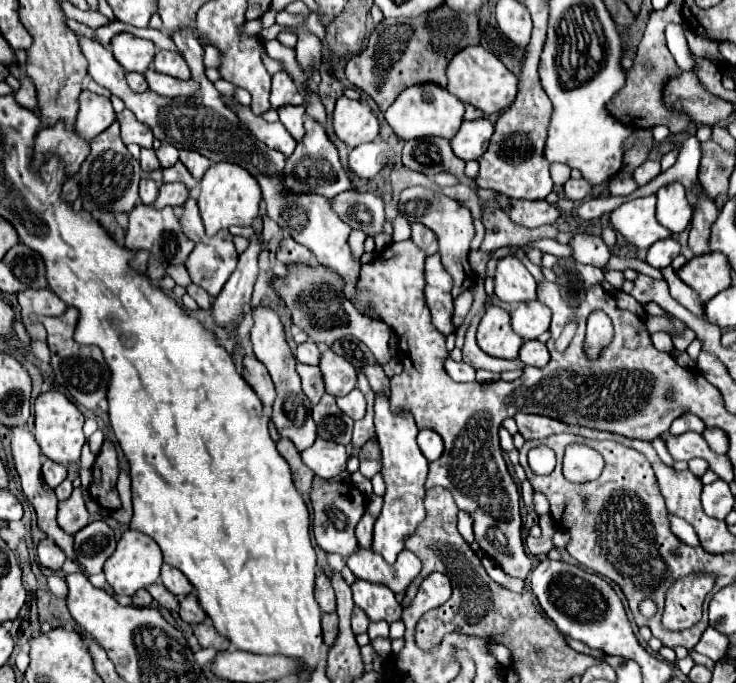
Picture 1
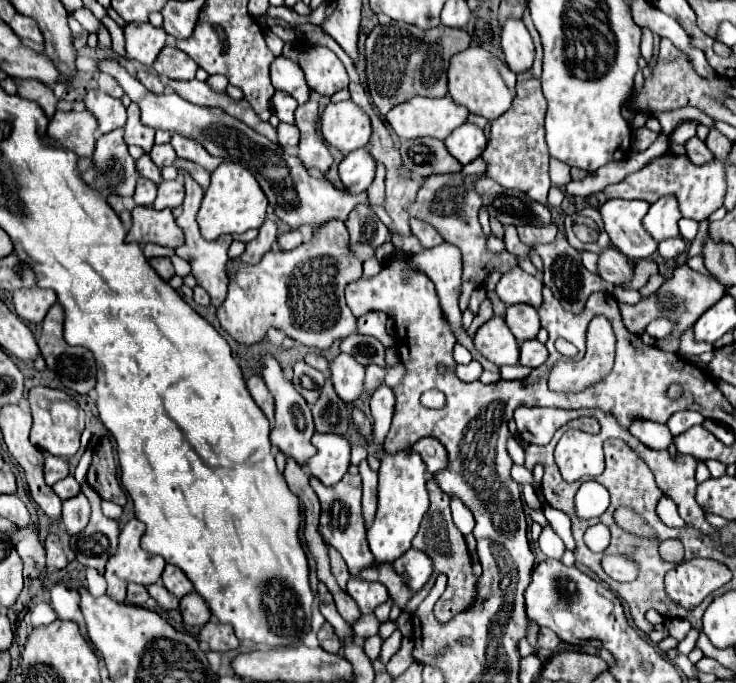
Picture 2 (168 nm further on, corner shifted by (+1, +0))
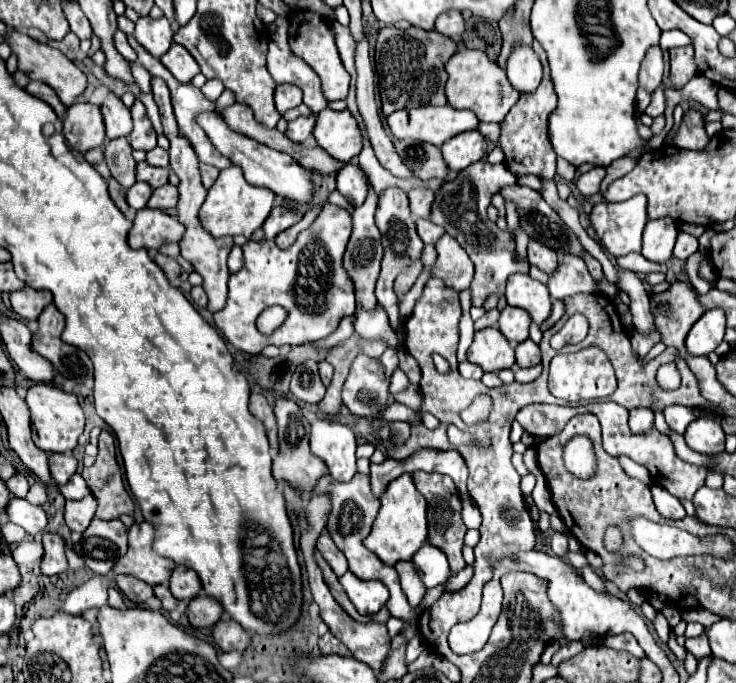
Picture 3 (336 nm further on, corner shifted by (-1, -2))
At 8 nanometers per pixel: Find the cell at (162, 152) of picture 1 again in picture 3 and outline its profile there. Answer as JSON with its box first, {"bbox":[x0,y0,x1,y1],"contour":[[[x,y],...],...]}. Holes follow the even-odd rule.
{"bbox":[146,146,168,166],"contour":[[[156,146],[146,154],[146,162],[152,166],[168,166],[168,152],[162,150],[160,146]]]}

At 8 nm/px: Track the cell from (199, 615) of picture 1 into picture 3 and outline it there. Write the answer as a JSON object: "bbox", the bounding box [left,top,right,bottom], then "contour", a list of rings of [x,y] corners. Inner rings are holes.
{"bbox":[186,594,222,628],"contour":[[[198,594],[196,598],[190,600],[186,614],[194,628],[210,628],[222,616],[222,606],[218,600],[210,598],[206,594]]]}

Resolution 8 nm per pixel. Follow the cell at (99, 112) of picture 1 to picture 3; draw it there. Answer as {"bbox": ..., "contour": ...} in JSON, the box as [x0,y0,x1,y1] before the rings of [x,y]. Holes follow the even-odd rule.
{"bbox":[100,92,132,138],"contour":[[[112,92],[106,96],[106,100],[100,106],[102,116],[104,116],[104,124],[106,124],[106,138],[120,138],[120,136],[128,136],[132,132],[132,118],[130,118],[130,110],[122,104],[122,100],[118,96],[114,96]]]}

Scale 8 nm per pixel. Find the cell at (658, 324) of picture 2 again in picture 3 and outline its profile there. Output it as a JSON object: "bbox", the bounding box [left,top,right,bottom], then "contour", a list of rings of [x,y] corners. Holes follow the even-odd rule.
{"bbox":[630,328,660,358],"contour":[[[652,328],[652,330],[650,330],[650,332],[646,332],[646,334],[642,334],[642,332],[638,332],[638,330],[634,330],[634,332],[630,334],[630,340],[632,340],[634,352],[642,358],[642,356],[646,356],[646,354],[648,354],[648,350],[650,350],[654,344],[658,344],[658,342],[660,342],[660,332],[658,332],[656,328]]]}

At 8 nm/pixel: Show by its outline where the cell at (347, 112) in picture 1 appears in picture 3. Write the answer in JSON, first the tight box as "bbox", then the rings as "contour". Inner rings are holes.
{"bbox":[314,108,362,162],"contour":[[[324,108],[318,118],[316,118],[316,126],[314,126],[314,138],[318,140],[320,148],[326,150],[332,158],[340,160],[340,162],[350,162],[354,156],[360,154],[362,150],[362,134],[358,130],[358,122],[356,118],[350,114],[350,110],[342,110],[336,112],[332,108]]]}

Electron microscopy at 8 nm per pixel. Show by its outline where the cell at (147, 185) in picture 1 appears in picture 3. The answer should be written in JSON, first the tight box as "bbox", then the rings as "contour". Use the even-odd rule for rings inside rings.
{"bbox":[126,182,152,210],"contour":[[[136,182],[136,184],[128,190],[126,200],[128,200],[128,204],[130,204],[134,210],[142,210],[142,208],[148,204],[150,196],[152,196],[152,188],[150,188],[146,182]]]}

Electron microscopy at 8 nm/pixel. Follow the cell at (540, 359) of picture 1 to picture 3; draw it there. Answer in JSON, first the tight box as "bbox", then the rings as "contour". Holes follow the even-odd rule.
{"bbox":[516,340,542,368],"contour":[[[524,340],[516,346],[516,364],[518,366],[522,366],[522,368],[536,366],[536,364],[540,364],[540,358],[542,358],[540,346],[534,344],[532,340]]]}

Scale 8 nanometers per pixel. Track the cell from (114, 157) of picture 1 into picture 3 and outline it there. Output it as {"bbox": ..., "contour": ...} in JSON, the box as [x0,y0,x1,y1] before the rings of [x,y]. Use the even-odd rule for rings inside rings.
{"bbox":[104,138,136,190],"contour":[[[126,138],[110,140],[104,146],[104,158],[112,172],[112,178],[118,180],[124,190],[128,190],[136,182],[136,162],[132,158],[132,148]]]}

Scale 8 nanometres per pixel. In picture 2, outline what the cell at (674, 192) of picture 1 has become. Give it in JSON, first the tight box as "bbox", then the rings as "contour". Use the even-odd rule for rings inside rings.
{"bbox":[642,196,682,240],"contour":[[[664,196],[660,198],[656,204],[650,206],[648,214],[644,216],[642,224],[646,228],[646,232],[656,240],[668,240],[668,238],[676,238],[680,236],[678,232],[678,220],[682,218],[680,210],[678,210],[678,202],[672,196]]]}

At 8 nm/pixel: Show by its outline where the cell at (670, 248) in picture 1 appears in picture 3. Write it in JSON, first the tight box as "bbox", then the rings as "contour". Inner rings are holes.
{"bbox":[674,232,698,260],"contour":[[[680,232],[678,240],[676,240],[676,246],[674,246],[674,256],[680,258],[680,260],[686,260],[696,250],[698,250],[698,240],[694,236],[690,236],[690,234]]]}

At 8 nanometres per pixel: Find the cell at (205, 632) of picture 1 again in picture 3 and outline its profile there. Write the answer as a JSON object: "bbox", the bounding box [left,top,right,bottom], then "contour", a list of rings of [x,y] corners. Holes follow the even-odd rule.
{"bbox":[212,618,250,652],"contour":[[[220,618],[216,624],[214,624],[214,630],[212,630],[212,638],[214,638],[214,644],[222,650],[222,652],[232,652],[232,650],[246,650],[246,646],[250,644],[250,636],[248,632],[234,620],[230,618]]]}

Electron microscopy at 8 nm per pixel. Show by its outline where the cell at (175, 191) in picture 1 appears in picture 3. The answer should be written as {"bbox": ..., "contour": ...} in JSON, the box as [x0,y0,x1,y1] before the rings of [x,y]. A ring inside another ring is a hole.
{"bbox":[148,184,178,210],"contour":[[[166,184],[162,188],[156,188],[152,192],[152,198],[148,202],[148,208],[158,208],[158,210],[174,210],[178,204],[178,188],[172,184]]]}

